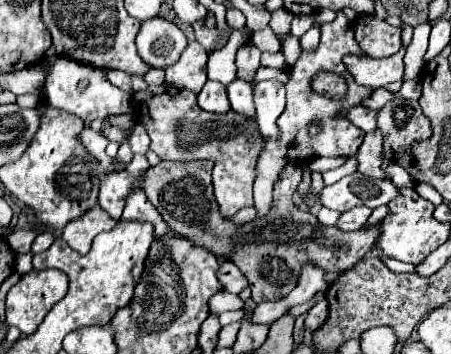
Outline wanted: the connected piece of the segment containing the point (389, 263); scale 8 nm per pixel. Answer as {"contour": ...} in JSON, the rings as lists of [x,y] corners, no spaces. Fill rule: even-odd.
{"contour":[[[382,257],[382,261],[390,270],[397,273],[413,273],[416,268],[415,265],[400,262],[388,257]]]}

